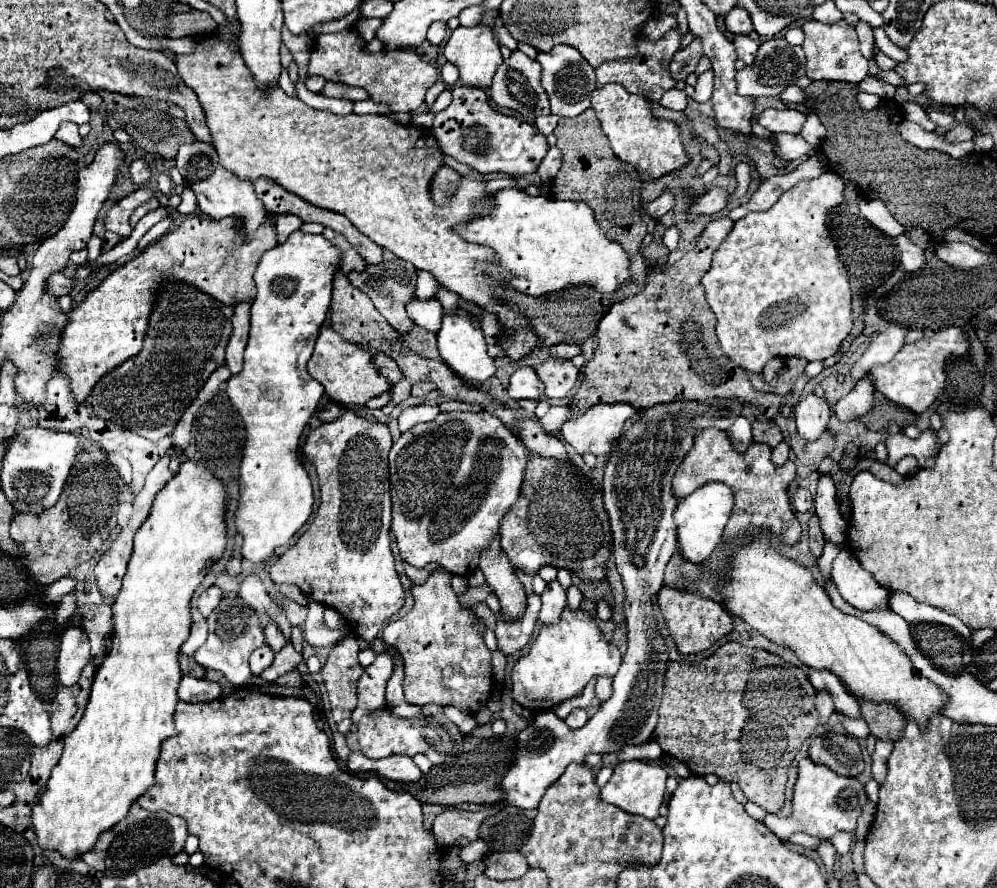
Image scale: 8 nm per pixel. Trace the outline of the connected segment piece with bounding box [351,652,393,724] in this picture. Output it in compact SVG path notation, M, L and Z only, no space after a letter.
M385 652L377 654L375 662L365 668L357 684L357 708L351 720L357 724L361 716L385 706L385 686L393 674L393 662Z

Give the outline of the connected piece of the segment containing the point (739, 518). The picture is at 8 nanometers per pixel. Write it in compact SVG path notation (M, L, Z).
M709 428L703 430L701 436L697 436L693 452L683 460L681 468L677 470L677 476L673 478L673 494L679 500L683 500L703 484L711 480L721 480L735 494L733 516L723 534L729 542L745 540L753 530L765 528L775 532L783 542L795 544L801 540L801 526L795 518L795 512L787 496L787 486L793 482L793 478L795 478L793 460L787 460L787 464L781 468L773 466L771 448L767 448L765 444L751 444L749 452L741 456L737 450L733 450L723 430Z

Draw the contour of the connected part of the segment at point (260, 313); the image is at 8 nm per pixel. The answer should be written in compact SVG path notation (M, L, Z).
M301 230L293 232L285 244L277 244L267 250L257 264L255 270L255 286L257 296L251 304L251 332L249 344L245 348L245 366L241 374L231 376L227 382L227 396L231 404L239 410L245 430L247 442L241 460L241 500L235 516L235 524L239 534L243 536L243 558L251 562L267 560L277 546L283 546L291 540L291 536L309 520L313 514L313 488L307 476L307 470L299 462L297 448L299 438L309 424L309 418L319 406L323 396L323 386L313 380L307 372L307 362L313 354L313 346L319 334L321 324L327 318L327 310L331 304L333 278L341 264L341 250L325 240L323 234L305 234Z

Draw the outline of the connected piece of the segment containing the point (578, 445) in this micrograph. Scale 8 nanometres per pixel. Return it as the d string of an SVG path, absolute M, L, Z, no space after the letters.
M625 402L597 404L583 416L567 420L561 428L561 434L579 454L591 452L603 456L611 452L611 444L617 442L623 432L623 424L633 414L637 414L637 410Z

